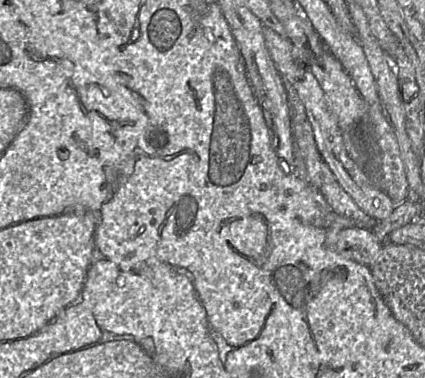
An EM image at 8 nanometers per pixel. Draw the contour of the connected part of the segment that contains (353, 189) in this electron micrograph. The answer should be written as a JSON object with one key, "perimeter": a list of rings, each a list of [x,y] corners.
{"perimeter":[[[306,71],[303,80],[290,83],[293,84],[295,91],[304,104],[317,149],[338,184],[369,217],[376,221],[382,221],[388,218],[394,211],[393,201],[369,181],[363,168],[350,157],[344,143],[343,133],[337,124],[336,117],[328,108],[324,93],[316,78],[311,72]]]}

